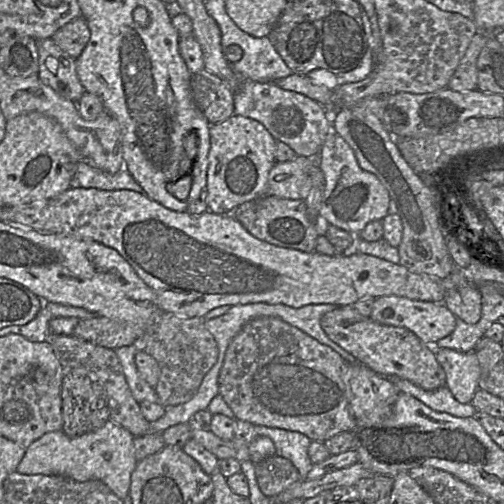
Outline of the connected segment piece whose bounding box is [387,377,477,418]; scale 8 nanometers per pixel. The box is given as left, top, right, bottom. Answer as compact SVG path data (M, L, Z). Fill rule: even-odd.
M387 377L400 393L409 394L436 412L444 412L455 417L465 418L476 416L471 403L459 403L447 387L427 391L412 382L398 377Z

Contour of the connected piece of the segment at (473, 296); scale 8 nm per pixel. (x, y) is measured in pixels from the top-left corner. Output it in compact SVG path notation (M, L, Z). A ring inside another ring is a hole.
M478 286L453 288L445 292L445 306L467 324L476 324L482 313L482 295Z

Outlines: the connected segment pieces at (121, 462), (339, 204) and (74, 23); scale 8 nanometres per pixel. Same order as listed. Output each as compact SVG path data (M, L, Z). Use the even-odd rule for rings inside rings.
M112 421L91 433L69 437L62 430L49 432L30 444L16 472L25 475L62 475L78 482L98 480L104 483L118 498L129 496L133 471L138 461L134 452L134 436Z
M331 132L318 153L318 167L324 174L325 185L319 218L324 224L359 235L371 221L383 220L388 214L390 196L372 173L363 170L352 148L335 132Z
M80 15L59 28L51 38L62 51L77 59L86 47L90 36L88 23Z

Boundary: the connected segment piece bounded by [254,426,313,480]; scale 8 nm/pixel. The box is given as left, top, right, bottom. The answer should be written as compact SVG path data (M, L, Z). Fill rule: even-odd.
M254 426L254 428L258 435L266 436L273 441L275 454L291 461L298 470L301 480L307 479L307 474L313 466L308 455L308 448L312 441L307 436L278 428L264 426Z

